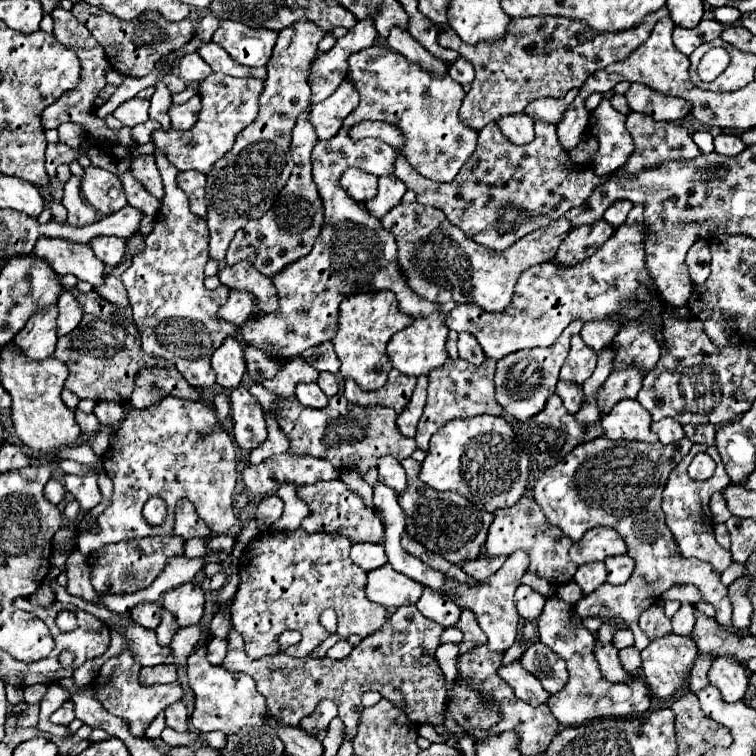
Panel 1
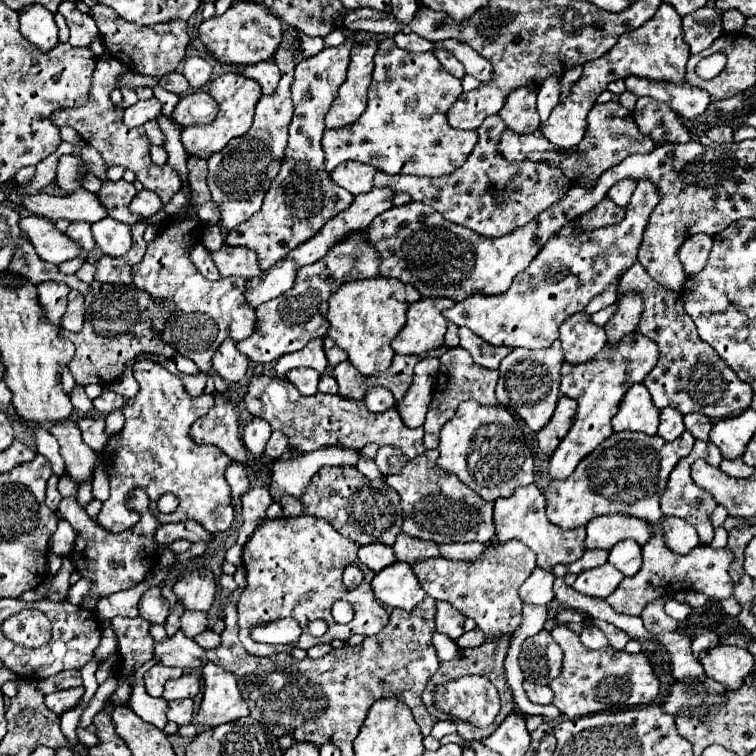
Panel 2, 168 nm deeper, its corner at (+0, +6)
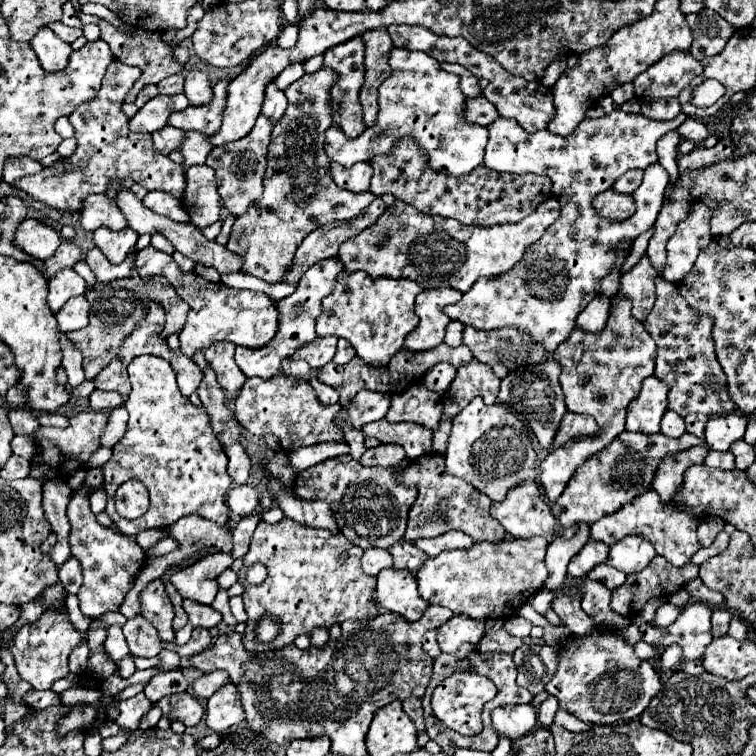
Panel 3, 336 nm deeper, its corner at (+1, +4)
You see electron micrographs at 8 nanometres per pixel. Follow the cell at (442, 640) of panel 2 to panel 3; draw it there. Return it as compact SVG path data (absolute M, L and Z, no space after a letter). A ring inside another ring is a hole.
M429 630L429 632L423 636L423 648L425 648L425 652L427 652L431 658L437 658L437 656L441 654L439 644L437 644L437 630Z

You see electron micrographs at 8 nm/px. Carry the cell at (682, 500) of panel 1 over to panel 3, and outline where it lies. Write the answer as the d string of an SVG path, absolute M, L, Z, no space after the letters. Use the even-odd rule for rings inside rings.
M695 446L695 448L687 448L685 452L667 454L663 458L659 468L655 470L653 488L659 492L659 496L665 502L673 500L673 496L681 490L683 472L693 464L701 464L705 460L705 454L707 454L705 446Z

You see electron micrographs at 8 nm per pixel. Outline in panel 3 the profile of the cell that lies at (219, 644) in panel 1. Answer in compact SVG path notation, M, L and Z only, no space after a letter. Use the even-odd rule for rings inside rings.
M195 628L189 642L185 646L179 646L179 654L181 656L193 656L197 652L203 652L205 648L211 646L211 634L205 628Z

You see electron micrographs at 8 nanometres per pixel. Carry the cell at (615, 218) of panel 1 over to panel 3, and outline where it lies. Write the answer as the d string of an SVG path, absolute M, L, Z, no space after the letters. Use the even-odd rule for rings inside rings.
M627 170L615 184L613 184L613 190L617 192L623 192L623 194L633 194L639 184L643 182L643 170Z

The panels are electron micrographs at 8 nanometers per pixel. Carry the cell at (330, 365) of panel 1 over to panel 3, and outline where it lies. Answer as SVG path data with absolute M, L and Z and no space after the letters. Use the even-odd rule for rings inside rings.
M339 340L339 344L337 344L337 354L335 354L335 358L333 358L333 362L337 362L337 364L347 364L351 358L355 358L355 348L347 342L347 340Z

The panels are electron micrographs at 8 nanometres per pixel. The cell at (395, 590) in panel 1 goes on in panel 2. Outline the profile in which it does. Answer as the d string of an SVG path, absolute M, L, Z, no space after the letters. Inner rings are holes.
M394 562L380 570L372 580L372 590L384 606L402 610L412 610L426 598L426 592L406 562Z

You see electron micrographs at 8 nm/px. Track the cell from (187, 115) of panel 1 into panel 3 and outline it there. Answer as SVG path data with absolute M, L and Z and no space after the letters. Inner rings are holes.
M221 78L221 82L217 82L213 86L215 96L213 96L211 104L207 104L205 108L189 106L183 112L175 112L169 118L169 124L175 128L181 128L181 130L195 130L195 132L201 132L207 136L217 134L221 128L221 116L223 116L223 108L227 102L227 84L229 84L229 80Z

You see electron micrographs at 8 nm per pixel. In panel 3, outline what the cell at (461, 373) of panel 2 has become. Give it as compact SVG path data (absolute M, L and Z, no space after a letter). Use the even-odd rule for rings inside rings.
M473 360L461 366L457 370L457 380L453 380L449 392L443 396L443 418L457 416L475 396L481 396L485 404L493 404L499 394L499 382L489 364Z

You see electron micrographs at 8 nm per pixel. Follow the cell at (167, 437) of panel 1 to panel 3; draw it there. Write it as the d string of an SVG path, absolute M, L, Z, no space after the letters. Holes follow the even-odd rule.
M133 358L129 364L129 380L133 390L125 402L129 412L127 430L115 444L111 460L101 468L101 488L107 492L107 514L113 518L115 526L127 536L137 536L149 528L165 530L189 514L225 524L229 516L225 496L233 480L227 474L227 456L213 434L205 408L195 408L181 396L175 372L163 358ZM127 480L141 480L149 490L151 506L137 520L127 520L115 512L115 490Z

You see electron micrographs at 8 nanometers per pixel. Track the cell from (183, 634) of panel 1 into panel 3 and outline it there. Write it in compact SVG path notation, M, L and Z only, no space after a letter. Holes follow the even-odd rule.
M185 600L185 604L183 604L183 608L185 608L185 612L189 614L189 622L197 628L197 626L201 626L201 628L213 628L213 626L217 626L221 620L223 620L223 616L217 612L217 610L213 610L211 606L207 606L207 604L197 604L195 600Z

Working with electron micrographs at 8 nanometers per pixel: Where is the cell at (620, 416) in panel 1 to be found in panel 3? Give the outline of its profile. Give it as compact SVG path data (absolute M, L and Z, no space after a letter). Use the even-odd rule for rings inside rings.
M655 376L647 378L641 388L641 396L627 408L627 430L657 434L659 422L667 410L669 386Z

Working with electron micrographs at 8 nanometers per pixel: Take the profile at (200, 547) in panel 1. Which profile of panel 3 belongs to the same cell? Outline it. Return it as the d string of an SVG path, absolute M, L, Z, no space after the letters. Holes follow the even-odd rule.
M165 536L165 538L161 538L153 548L149 548L145 554L147 554L149 558L155 558L155 556L165 556L165 554L173 552L175 548L177 548L177 542L175 542L171 536Z

